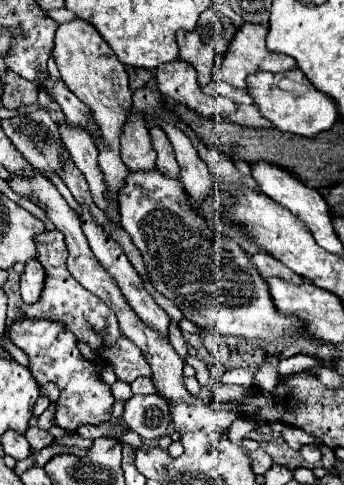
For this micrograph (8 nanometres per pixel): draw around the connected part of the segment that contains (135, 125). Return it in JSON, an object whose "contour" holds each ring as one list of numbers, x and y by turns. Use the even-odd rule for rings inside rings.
{"contour":[[130,112,124,122,124,132,120,134,120,156,122,162,132,170,154,170,154,150,150,148,148,128,138,116,138,112]]}

